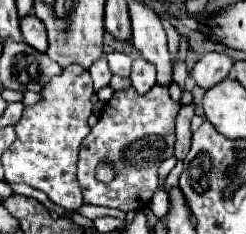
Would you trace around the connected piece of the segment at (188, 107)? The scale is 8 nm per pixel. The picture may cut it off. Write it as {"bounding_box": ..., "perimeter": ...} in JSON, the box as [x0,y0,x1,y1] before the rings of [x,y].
{"bounding_box":[176,102,194,158],"perimeter":[[[194,102],[190,104],[184,104],[178,112],[178,118],[176,118],[176,158],[186,158],[188,150],[190,150],[190,120],[194,116]]]}

